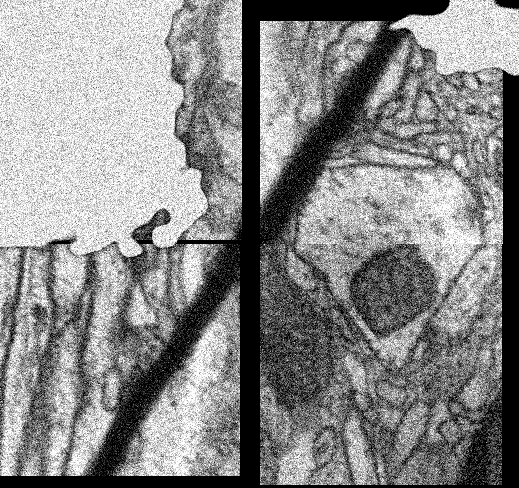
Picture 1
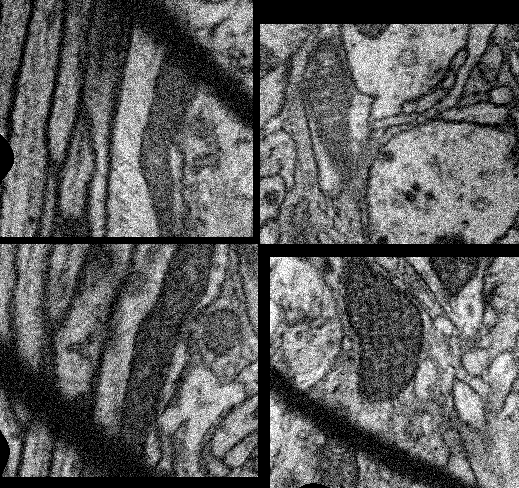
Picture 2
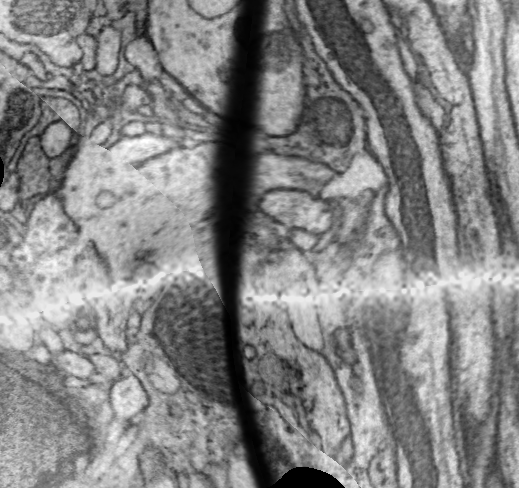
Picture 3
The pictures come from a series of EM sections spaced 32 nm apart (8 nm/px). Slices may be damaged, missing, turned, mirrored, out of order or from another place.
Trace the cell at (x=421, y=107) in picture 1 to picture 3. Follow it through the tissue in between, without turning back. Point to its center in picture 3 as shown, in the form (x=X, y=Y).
(x=134, y=96)

